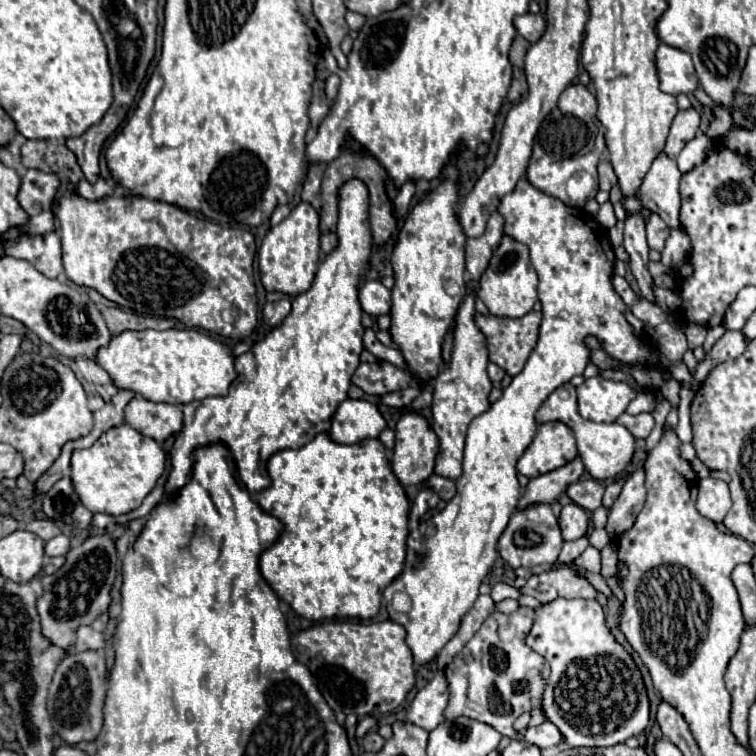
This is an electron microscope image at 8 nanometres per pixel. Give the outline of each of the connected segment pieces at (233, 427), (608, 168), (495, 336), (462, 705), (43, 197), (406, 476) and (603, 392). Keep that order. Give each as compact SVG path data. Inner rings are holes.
M350 180L340 188L340 220L338 220L338 248L326 256L326 260L318 266L314 284L308 292L298 294L292 300L292 312L282 322L282 326L274 328L262 342L256 342L252 350L236 358L236 370L238 378L230 386L228 396L214 396L204 400L194 400L184 404L184 428L176 436L172 448L170 448L170 460L172 470L164 484L164 498L162 502L172 502L176 492L188 484L192 478L192 452L196 448L204 448L210 444L224 444L238 468L240 480L248 488L250 494L262 492L272 484L268 480L266 464L272 454L284 448L300 448L308 444L320 432L330 430L330 420L342 400L348 398L350 378L354 370L360 364L360 352L362 346L362 334L364 328L360 324L362 308L358 302L358 278L368 268L368 258L372 250L372 238L368 230L368 190L360 180Z
M602 158L598 164L598 182L600 182L600 190L610 190L618 182L612 164L606 158Z
M528 312L522 318L510 320L510 318L496 318L496 316L482 316L476 314L476 326L484 332L486 336L486 344L490 350L490 362L498 364L500 368L504 368L510 376L516 376L522 366L528 360L528 354L532 352L532 348L536 346L538 340L538 330L540 330L540 322L542 322L542 314L540 312Z
M518 608L512 614L492 612L482 628L472 636L472 640L452 658L446 666L446 680L450 688L450 700L444 710L448 720L458 716L468 716L472 720L490 724L506 738L516 738L514 722L520 714L540 708L540 700L548 680L542 676L542 668L546 666L544 656L536 654L532 648L524 644L532 628L532 620L536 612L532 608ZM478 650L480 662L478 662Z
M28 170L22 176L18 202L30 216L36 216L42 210L50 208L58 190L60 190L58 174L42 172L42 170Z
M404 412L396 426L396 446L392 454L392 472L402 486L420 486L434 474L434 458L438 452L438 438L426 418L416 412Z
M602 376L584 380L576 390L578 412L592 422L614 422L638 394L628 382L616 382Z

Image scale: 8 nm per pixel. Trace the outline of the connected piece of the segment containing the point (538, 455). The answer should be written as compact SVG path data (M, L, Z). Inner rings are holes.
M546 422L518 460L518 472L536 478L568 464L578 454L574 432L564 422Z

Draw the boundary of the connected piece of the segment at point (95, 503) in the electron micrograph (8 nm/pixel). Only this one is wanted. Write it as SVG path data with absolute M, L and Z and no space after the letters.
M128 424L110 428L94 446L74 450L72 454L72 484L80 496L80 502L92 514L104 512L110 516L122 516L136 510L164 472L164 448L150 436L136 432L136 428L128 428Z

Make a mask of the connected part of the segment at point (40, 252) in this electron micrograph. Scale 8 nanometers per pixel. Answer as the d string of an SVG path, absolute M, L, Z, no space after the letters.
M48 232L44 236L22 236L8 248L8 256L28 260L48 278L58 278L64 272L62 246L56 232Z

